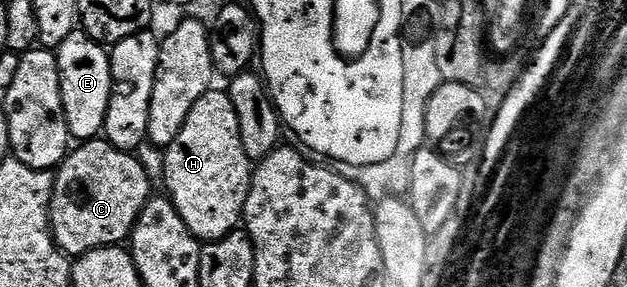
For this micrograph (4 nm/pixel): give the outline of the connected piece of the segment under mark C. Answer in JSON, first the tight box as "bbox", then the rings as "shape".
{"bbox":[49,138,151,256],"shape":[[[98,138],[78,143],[61,161],[53,177],[49,227],[53,241],[66,256],[86,256],[92,248],[111,248],[128,241],[143,206],[151,199],[149,172],[137,158]]]}

